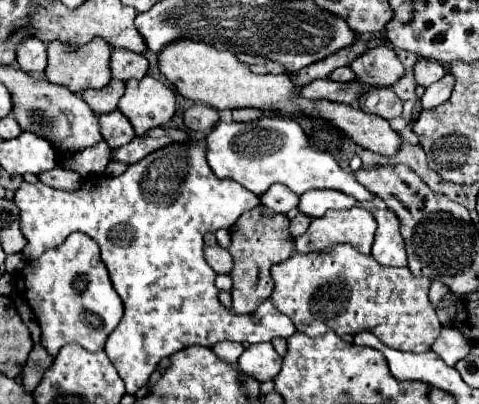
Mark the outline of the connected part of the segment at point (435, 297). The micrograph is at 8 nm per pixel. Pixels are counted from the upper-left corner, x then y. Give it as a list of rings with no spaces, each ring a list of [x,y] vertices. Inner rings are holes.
[[[432,282],[432,288],[430,288],[430,302],[432,306],[438,306],[442,300],[448,296],[448,286],[444,286],[442,282]]]

